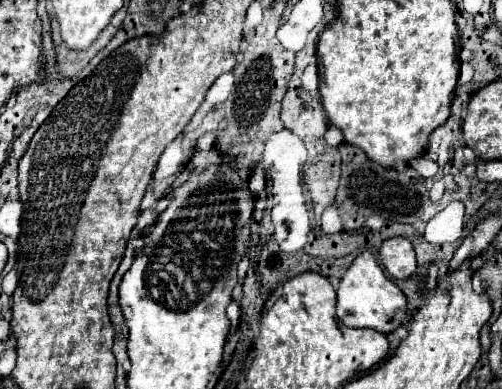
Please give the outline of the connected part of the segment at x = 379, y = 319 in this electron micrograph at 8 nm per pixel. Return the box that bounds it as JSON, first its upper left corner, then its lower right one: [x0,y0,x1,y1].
[337,252,407,334]

